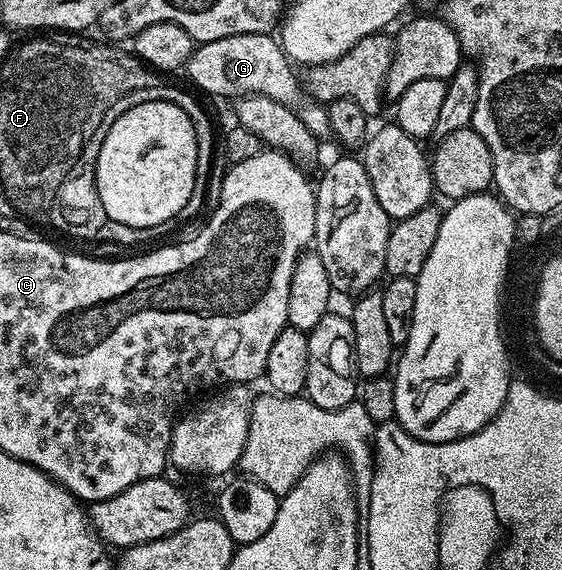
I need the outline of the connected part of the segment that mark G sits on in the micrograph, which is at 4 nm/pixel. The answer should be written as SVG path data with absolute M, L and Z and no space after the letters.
M262 32L231 35L200 43L185 67L192 82L203 91L231 99L251 95L273 98L291 109L318 140L328 139L332 135L328 109L324 103L310 98L306 93L299 94L301 80L294 71L296 69L282 50L280 41L274 35Z

